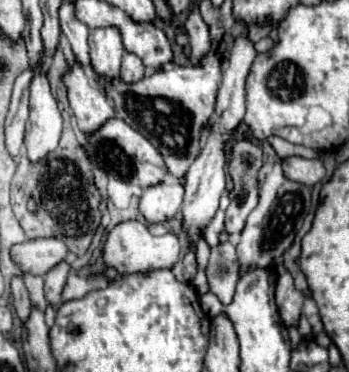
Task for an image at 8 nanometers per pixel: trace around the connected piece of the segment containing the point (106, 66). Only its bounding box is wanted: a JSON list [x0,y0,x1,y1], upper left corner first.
[88,27,124,79]

